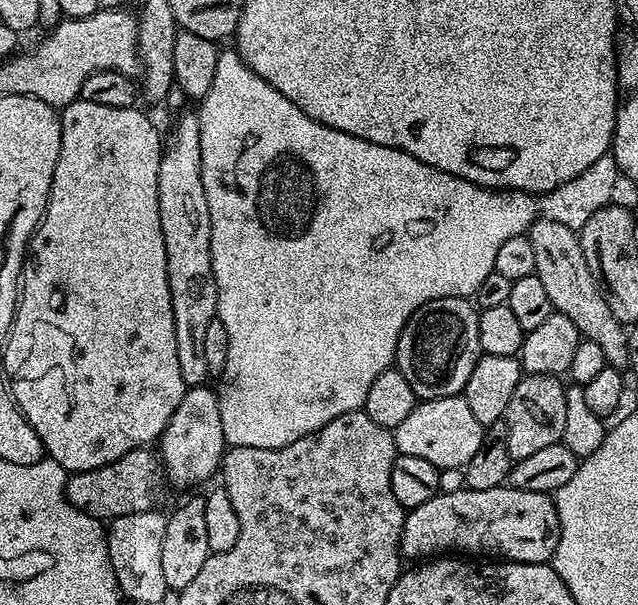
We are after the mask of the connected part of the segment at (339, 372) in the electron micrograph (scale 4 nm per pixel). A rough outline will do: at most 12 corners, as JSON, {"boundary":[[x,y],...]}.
{"boundary":[[220,51],[198,101],[221,430],[360,411],[416,310],[614,155],[482,188]]}

